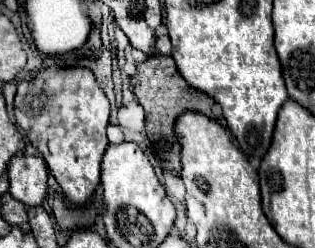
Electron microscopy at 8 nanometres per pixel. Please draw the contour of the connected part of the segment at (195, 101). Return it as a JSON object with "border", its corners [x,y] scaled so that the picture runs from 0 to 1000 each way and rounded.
{"border":[[[479,218],[473,242],[460,242],[454,258],[435,258],[429,306],[435,306],[435,331],[422,347],[422,371],[429,371],[435,411],[460,435],[460,532],[479,573],[479,605],[492,613],[492,637],[505,637],[511,677],[568,694],[575,685],[575,589],[556,565],[549,492],[587,444],[619,444],[619,452],[644,452],[644,460],[670,468],[670,427],[683,403],[676,403],[676,387],[644,379],[644,371],[619,363],[613,347],[600,347],[581,323],[581,306],[568,306],[549,234],[524,226],[524,218]]]}

